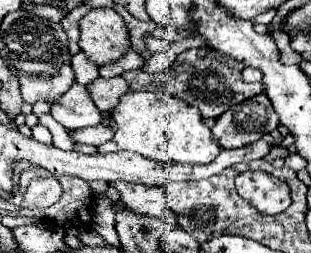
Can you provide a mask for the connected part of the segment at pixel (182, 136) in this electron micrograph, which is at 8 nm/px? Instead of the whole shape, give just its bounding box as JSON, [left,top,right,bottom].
[99,92,221,164]

